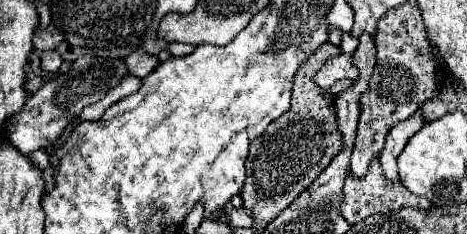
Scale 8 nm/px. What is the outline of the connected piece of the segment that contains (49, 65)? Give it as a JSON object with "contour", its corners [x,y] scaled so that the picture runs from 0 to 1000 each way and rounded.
{"contour":[[[118,209],[88,226],[88,286],[96,303],[126,303],[131,278],[135,278],[135,244]]]}

